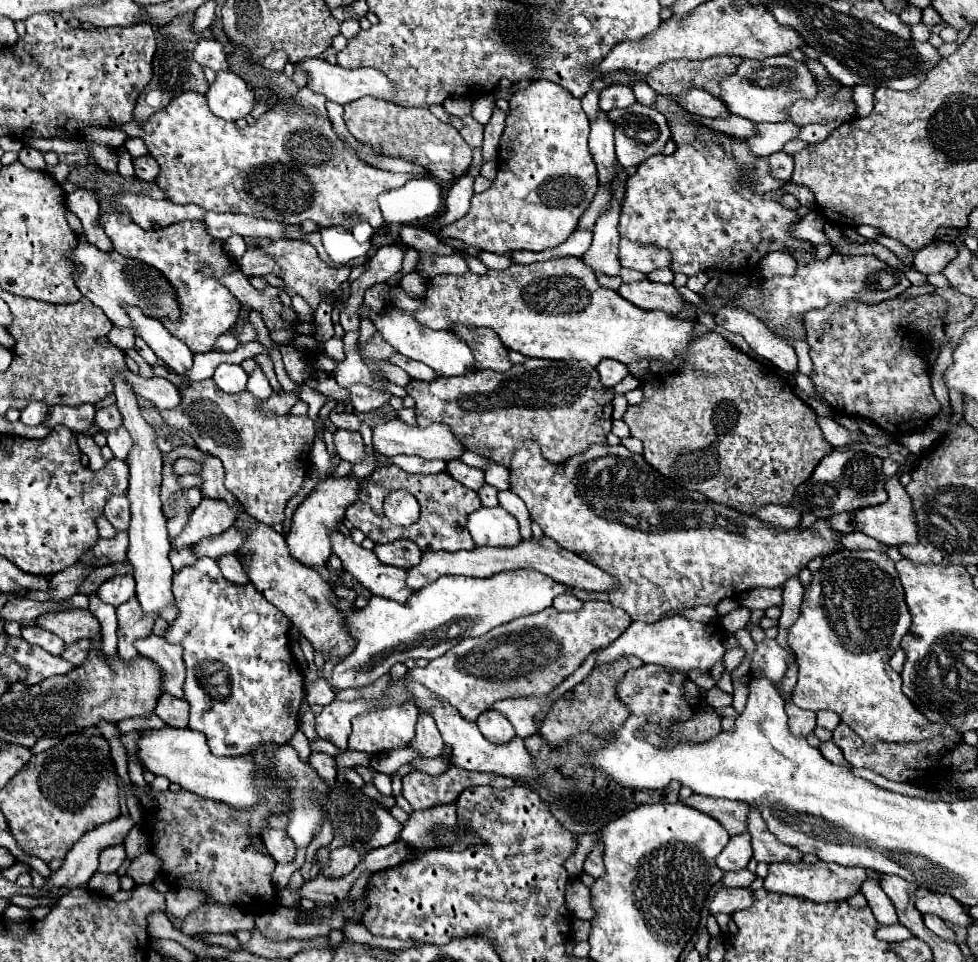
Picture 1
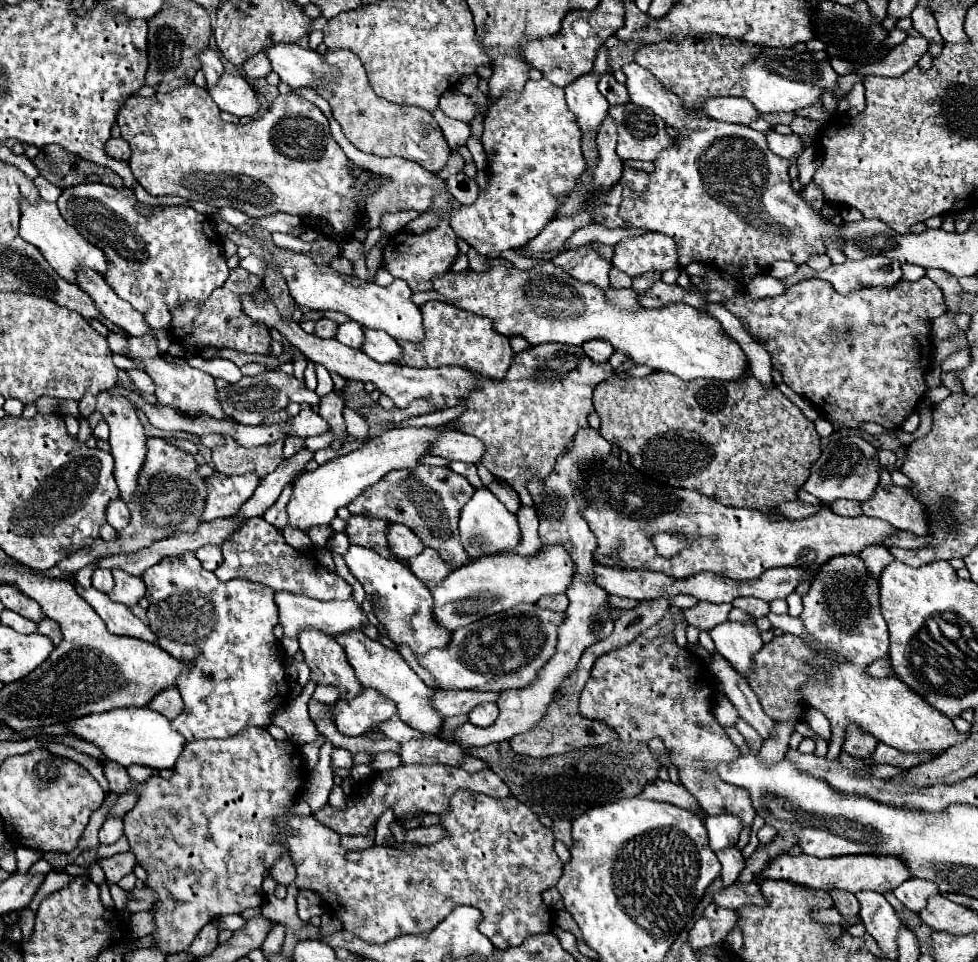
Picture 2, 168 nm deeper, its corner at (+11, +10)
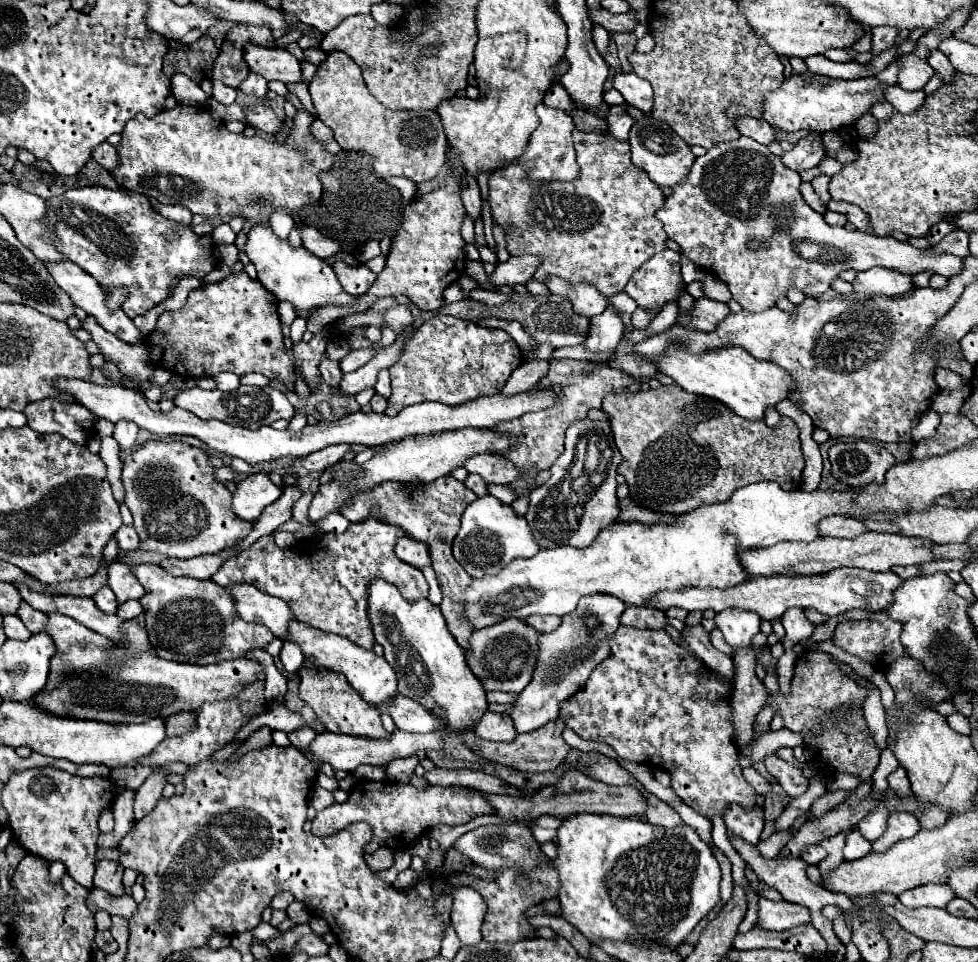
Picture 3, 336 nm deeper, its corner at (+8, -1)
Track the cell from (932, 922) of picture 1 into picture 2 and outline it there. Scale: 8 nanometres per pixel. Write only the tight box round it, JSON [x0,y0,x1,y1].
[895,879,939,913]

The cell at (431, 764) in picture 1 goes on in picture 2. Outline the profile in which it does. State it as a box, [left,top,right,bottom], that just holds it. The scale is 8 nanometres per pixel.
[371,751,403,771]

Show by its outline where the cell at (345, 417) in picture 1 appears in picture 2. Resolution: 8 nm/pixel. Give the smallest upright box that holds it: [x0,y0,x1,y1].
[219,371,321,425]

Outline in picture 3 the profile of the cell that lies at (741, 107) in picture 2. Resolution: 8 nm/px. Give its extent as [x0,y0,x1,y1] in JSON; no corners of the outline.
[736,118,776,146]

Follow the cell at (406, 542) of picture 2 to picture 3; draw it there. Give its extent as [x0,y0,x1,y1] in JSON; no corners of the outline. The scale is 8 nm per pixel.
[396,538,430,568]

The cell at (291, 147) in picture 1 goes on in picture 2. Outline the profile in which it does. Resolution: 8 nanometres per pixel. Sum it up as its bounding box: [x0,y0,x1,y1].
[117,85,371,233]

